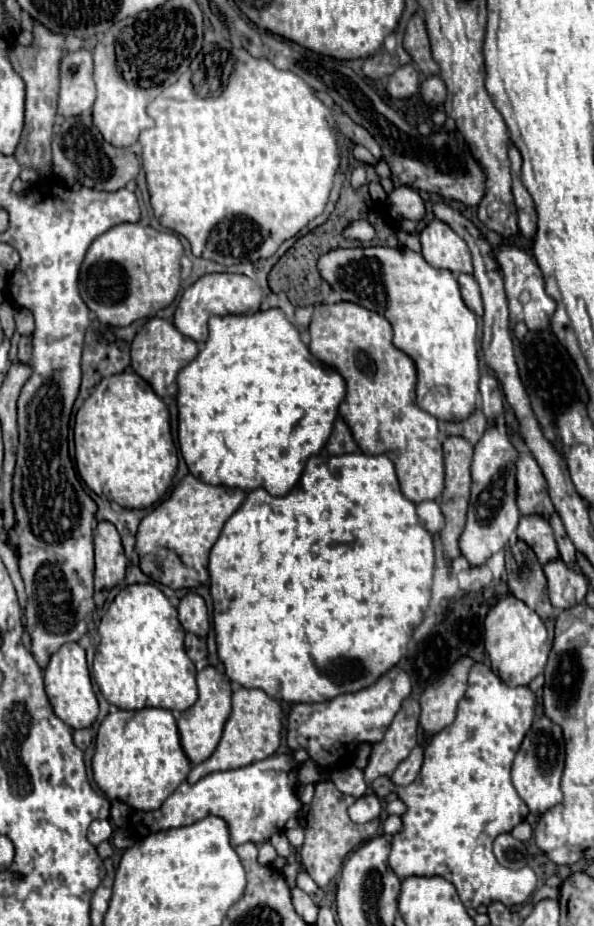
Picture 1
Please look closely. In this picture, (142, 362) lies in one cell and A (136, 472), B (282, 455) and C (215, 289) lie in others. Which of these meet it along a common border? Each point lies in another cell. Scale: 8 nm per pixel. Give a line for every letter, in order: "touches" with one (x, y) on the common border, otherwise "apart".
A: touches (146, 382)
B: touches (183, 368)
C: touches (185, 334)

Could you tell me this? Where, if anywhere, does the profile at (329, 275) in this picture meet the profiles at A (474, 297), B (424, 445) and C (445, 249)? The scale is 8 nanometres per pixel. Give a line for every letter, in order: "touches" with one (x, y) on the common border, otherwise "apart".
A: touches (464, 301)
B: touches (400, 350)
C: touches (435, 266)

